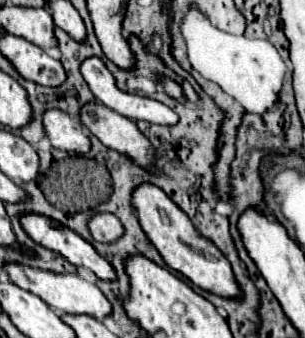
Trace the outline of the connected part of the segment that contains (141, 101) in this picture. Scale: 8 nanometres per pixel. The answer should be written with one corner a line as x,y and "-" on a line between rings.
89,57
87,61
83,61
83,63
81,63
81,73
83,73
87,85
91,87
93,95
97,97
97,101
103,103
105,107
117,111
119,115
123,115
123,117
127,117
127,119
131,119
131,121
147,121
147,123
167,125
167,127
177,125
179,117
177,117
177,113
173,113
167,105
163,105
163,103
159,103
159,101
155,101
155,99
151,99
151,97
139,95
139,93
127,93
127,91
119,89
119,87
117,87
117,81
115,81
115,77
113,77
113,73
105,67
105,63
103,63
99,57

